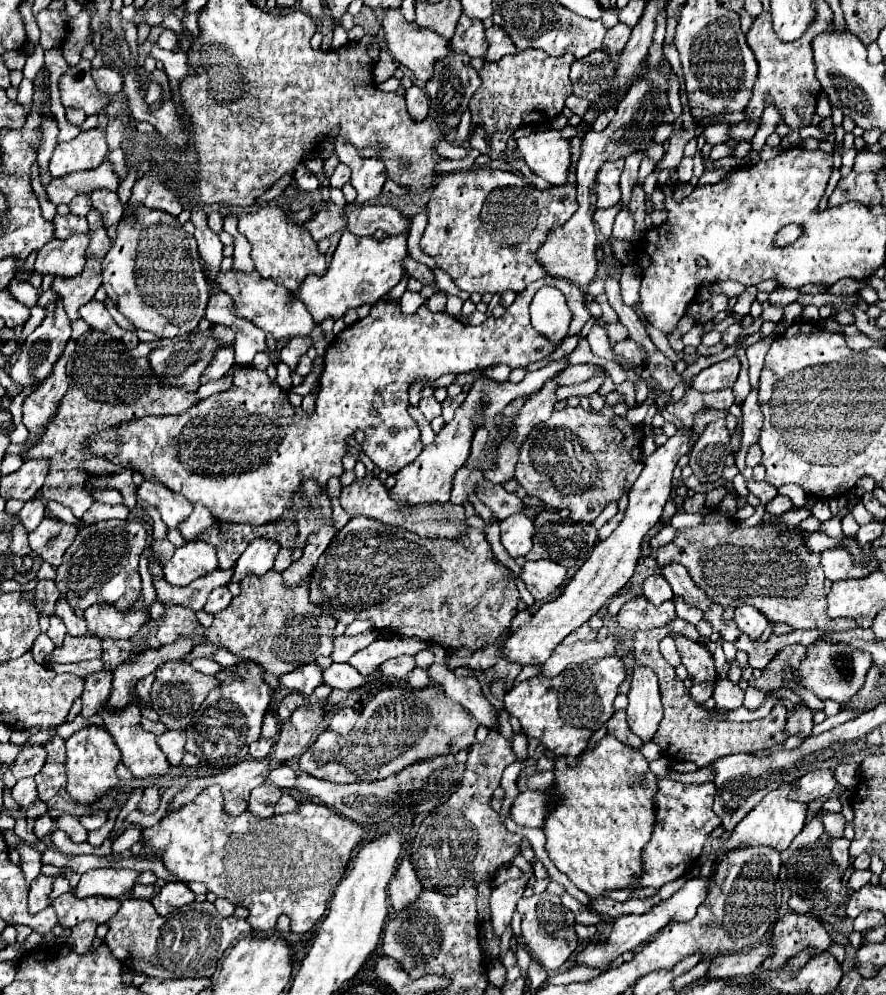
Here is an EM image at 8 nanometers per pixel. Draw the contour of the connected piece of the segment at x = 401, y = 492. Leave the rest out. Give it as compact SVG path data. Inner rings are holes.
M560 359L560 361L554 361L538 371L532 371L532 373L526 373L526 377L512 385L512 383L496 383L492 379L486 379L486 377L480 377L478 381L474 381L468 397L466 397L466 403L456 411L454 419L450 423L446 423L442 427L442 431L436 435L434 443L426 445L422 449L422 453L410 463L406 465L404 469L400 469L394 477L396 477L396 485L390 489L390 497L394 497L394 501L398 503L410 503L410 505L424 505L424 503L446 503L450 499L450 491L452 491L452 481L454 481L454 475L456 471L464 465L464 461L468 459L470 455L470 441L472 441L472 435L474 435L474 427L472 427L472 419L476 417L476 413L482 409L484 411L484 419L492 419L494 415L502 413L502 409L518 399L518 397L528 397L532 395L534 391L542 389L542 385L554 377L556 373L564 371L568 367L568 361L566 359ZM484 397L488 397L488 405L484 407L482 401Z

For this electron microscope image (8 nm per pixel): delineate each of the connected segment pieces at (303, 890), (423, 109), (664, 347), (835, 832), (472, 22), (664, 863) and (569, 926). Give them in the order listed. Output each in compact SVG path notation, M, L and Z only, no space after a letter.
M218 785L204 789L190 805L166 815L158 825L144 829L144 847L160 851L164 867L180 881L200 881L208 891L216 893L216 897L226 897L234 905L248 907L248 923L254 931L270 935L280 915L290 917L294 933L310 931L324 915L328 897L332 897L334 887L340 883L354 847L366 839L366 831L350 819L336 815L330 807L316 803L300 803L296 811L272 815L270 819L258 819L250 815L250 811L230 817L222 811L222 803L224 799Z
M412 85L410 89L406 89L406 109L410 113L410 117L414 117L414 121L422 121L428 117L428 101L424 91L418 85Z
M648 325L646 327L646 331L651 337L653 343L655 346L662 352L664 353L674 364L682 360L682 353L676 353L674 350L671 348L667 335L663 333L662 331L656 329L653 325Z
M818 811L814 813L824 823L824 835L820 837L820 847L826 847L826 837L842 837L844 835L844 815L842 813L828 813L828 811Z
M466 15L460 17L456 33L450 41L450 47L458 53L466 53L468 57L486 57L486 37L484 37L484 25L478 19L470 19Z
M660 779L658 785L660 785L656 795L658 823L654 827L650 843L644 847L642 853L644 875L640 875L634 881L638 887L654 887L654 889L660 889L662 885L682 877L698 861L710 833L722 825L720 817L712 811L712 801L716 795L714 783L682 785L670 779Z
M552 893L522 897L518 901L518 911L522 915L522 937L524 937L526 949L546 969L550 971L560 969L578 947L578 937L574 931L574 913L570 913L570 909L562 905L560 895L552 895Z

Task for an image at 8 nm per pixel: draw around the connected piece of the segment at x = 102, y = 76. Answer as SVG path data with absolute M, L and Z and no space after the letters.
M94 69L92 71L94 83L98 85L100 93L110 93L110 101L116 99L116 95L122 91L124 85L124 77L120 73L116 73L116 69Z

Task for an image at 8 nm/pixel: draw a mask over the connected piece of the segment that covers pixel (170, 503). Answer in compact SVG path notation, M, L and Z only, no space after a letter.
M144 481L138 487L138 497L144 499L146 503L154 505L160 511L166 527L172 527L172 529L176 529L180 523L184 523L194 509L194 505L190 501L186 501L186 497L166 489L164 485L160 485L156 481Z

